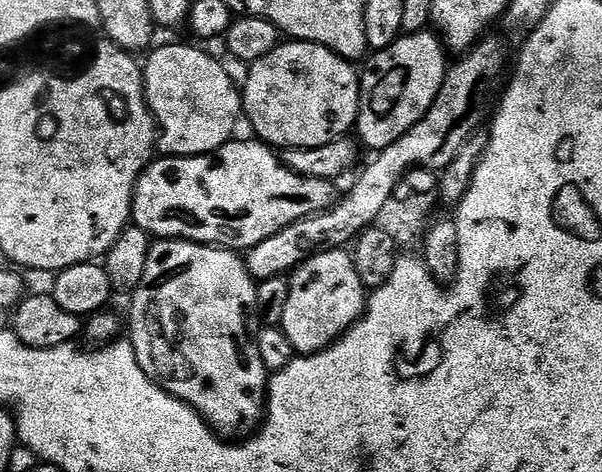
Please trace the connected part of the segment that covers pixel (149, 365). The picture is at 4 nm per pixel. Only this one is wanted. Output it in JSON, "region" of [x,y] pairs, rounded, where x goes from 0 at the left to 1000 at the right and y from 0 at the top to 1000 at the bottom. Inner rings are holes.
{"region":[[[282,504],[248,519],[233,597],[216,623],[219,650],[213,657],[213,682],[209,674],[209,708],[236,788],[276,833],[326,869],[372,932],[424,913],[442,864],[442,786],[415,722],[412,682],[405,676],[405,663],[424,642],[425,610],[427,600],[414,585],[394,532]]]}

